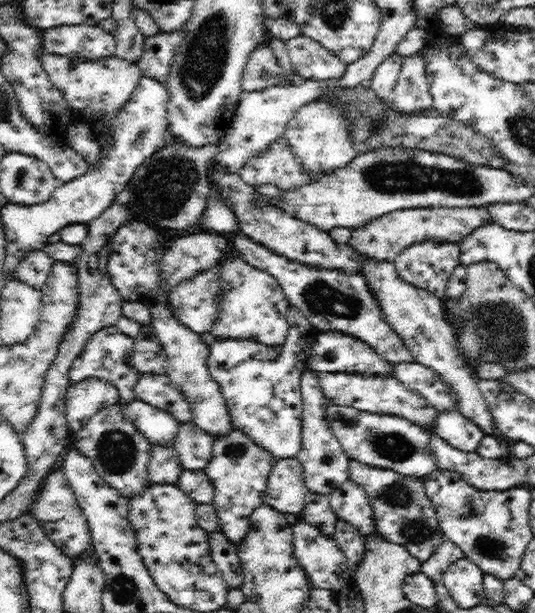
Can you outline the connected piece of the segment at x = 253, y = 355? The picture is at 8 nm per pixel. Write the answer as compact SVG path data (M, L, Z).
M294 306L287 312L289 331L284 344L268 345L248 337L215 339L209 346L207 365L226 399L234 428L248 435L272 458L293 459L302 448L303 395L301 374L318 331Z

